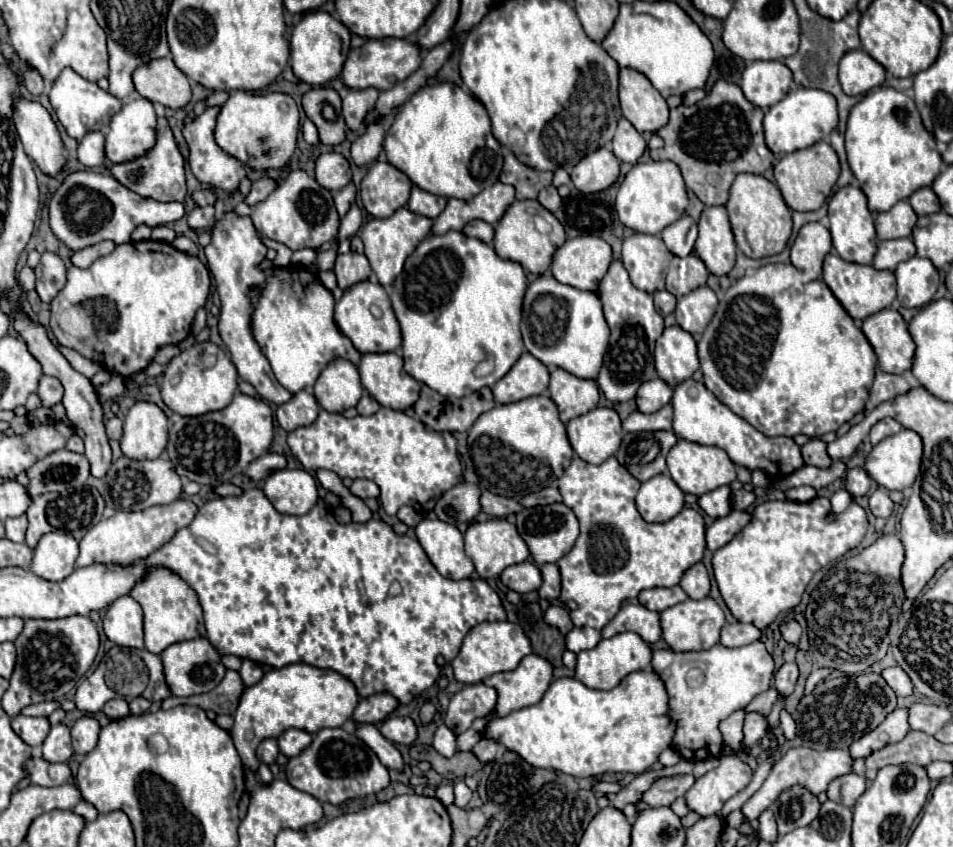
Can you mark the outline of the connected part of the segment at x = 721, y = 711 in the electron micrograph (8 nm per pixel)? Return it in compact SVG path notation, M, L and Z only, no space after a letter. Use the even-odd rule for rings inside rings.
M761 640L739 648L715 644L701 652L653 650L651 666L667 686L671 718L677 720L677 732L671 746L693 762L719 756L723 748L723 738L717 728L719 722L735 710L745 708L757 694L769 690L773 680L773 658Z

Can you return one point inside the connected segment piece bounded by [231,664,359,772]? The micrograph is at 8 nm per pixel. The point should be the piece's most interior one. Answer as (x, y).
(301, 696)

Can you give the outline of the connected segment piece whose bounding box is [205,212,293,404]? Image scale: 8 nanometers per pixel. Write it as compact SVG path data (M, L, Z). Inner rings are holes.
M225 212L223 218L215 224L211 236L213 238L209 246L205 246L205 256L207 256L207 264L215 278L217 292L221 298L219 336L223 344L229 348L231 360L239 376L245 382L253 384L263 400L273 402L273 404L285 404L291 400L293 394L277 382L267 358L261 354L261 348L257 346L257 342L253 342L253 334L249 334L249 294L247 292L249 292L249 286L257 286L257 282L265 278L265 272L259 270L257 264L265 258L267 246L261 242L251 218L237 216L235 212Z

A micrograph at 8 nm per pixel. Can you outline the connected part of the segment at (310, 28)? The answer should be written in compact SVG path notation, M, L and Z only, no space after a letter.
M321 10L307 12L291 34L291 68L299 80L311 86L323 86L341 74L343 62L349 54L349 44L351 32L337 18Z

